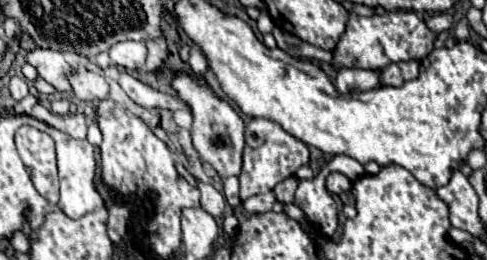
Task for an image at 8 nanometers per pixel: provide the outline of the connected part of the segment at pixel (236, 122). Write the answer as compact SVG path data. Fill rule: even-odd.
M176 71L170 79L170 87L176 91L176 97L180 101L184 101L192 115L194 115L194 123L192 123L192 143L194 149L200 153L202 159L206 159L220 177L228 177L228 175L240 175L240 167L242 167L242 149L244 149L244 121L242 117L232 109L232 105L228 101L224 101L222 97L218 97L212 87L206 83L206 77L202 73L198 75L190 75L186 71Z

